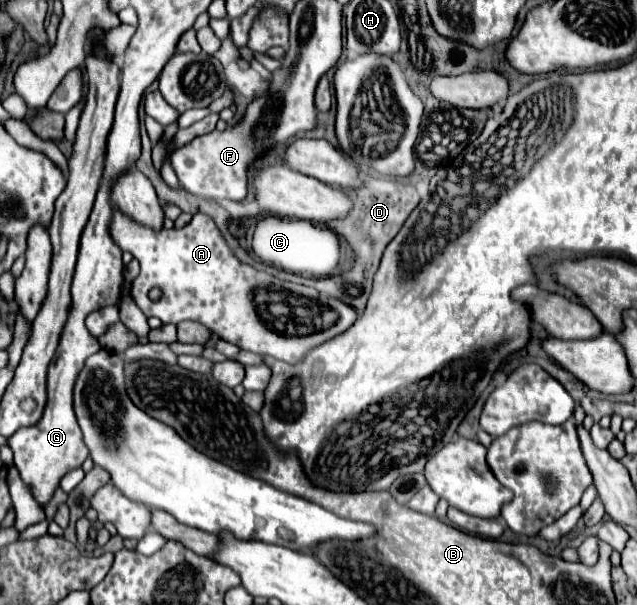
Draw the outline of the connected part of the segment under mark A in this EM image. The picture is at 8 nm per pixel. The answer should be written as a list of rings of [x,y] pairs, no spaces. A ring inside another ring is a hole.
[[[115,209],[111,221],[111,235],[115,237],[115,243],[123,251],[129,251],[141,263],[141,271],[131,283],[131,299],[147,317],[159,317],[163,323],[173,323],[173,325],[181,321],[197,321],[205,325],[211,333],[215,333],[219,339],[225,339],[237,345],[239,349],[253,351],[259,355],[269,355],[285,363],[299,363],[307,351],[347,331],[349,325],[357,319],[353,307],[337,299],[321,301],[315,297],[305,297],[303,291],[295,293],[293,287],[269,287],[269,283],[273,283],[273,279],[269,279],[269,273],[257,271],[255,267],[239,261],[237,255],[229,249],[227,241],[223,239],[217,223],[207,215],[201,213],[193,215],[193,219],[181,229],[173,227],[155,233],[149,231],[147,227],[131,223],[129,217],[121,215]],[[153,287],[163,289],[163,299],[159,301],[149,299],[147,293]]]

